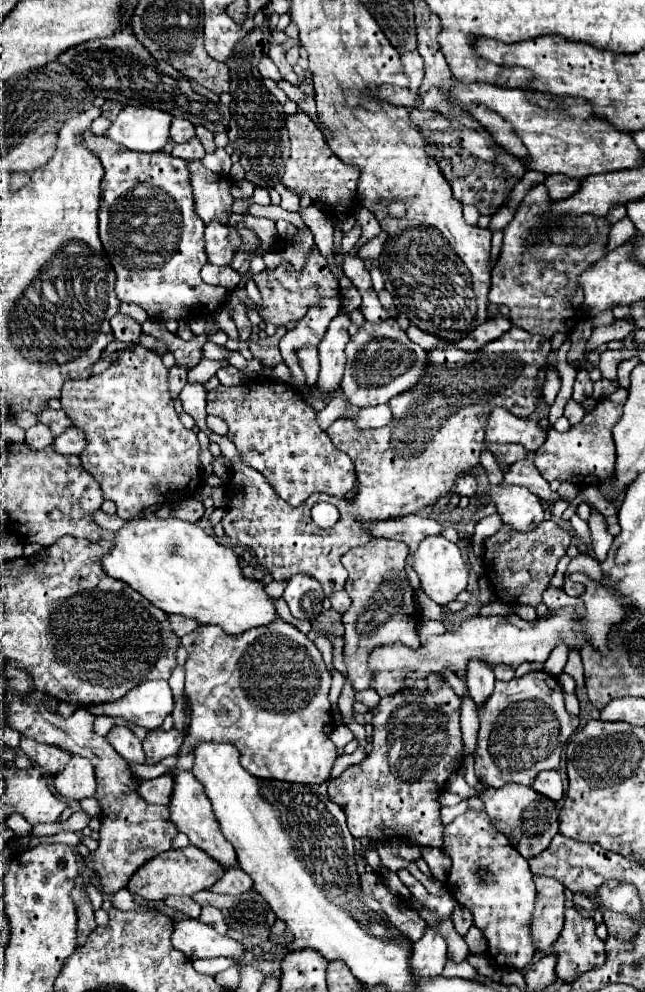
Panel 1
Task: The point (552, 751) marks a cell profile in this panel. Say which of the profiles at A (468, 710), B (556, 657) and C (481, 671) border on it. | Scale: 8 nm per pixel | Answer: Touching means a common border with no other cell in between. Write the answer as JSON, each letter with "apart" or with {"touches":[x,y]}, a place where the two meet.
{"A":{"touches":[478,730]},"B":{"touches":[550,674]},"C":{"touches":[491,694]}}

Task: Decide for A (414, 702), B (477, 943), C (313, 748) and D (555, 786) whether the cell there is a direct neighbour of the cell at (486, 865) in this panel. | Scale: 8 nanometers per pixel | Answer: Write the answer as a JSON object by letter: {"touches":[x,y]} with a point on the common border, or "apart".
{"A":{"touches":[442,836]},"B":{"touches":[483,935]},"C":"apart","D":"apart"}

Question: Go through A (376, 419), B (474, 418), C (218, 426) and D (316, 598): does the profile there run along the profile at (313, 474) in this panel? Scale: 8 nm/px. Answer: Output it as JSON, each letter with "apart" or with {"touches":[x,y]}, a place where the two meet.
{"A":"apart","B":{"touches":[272,485]},"C":{"touches":[222,420]},"D":"apart"}

